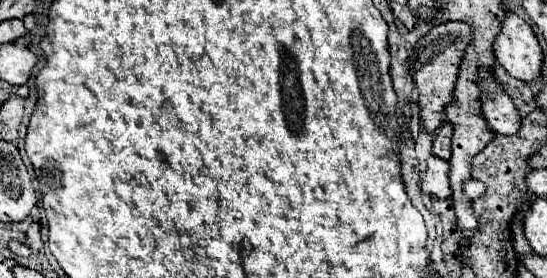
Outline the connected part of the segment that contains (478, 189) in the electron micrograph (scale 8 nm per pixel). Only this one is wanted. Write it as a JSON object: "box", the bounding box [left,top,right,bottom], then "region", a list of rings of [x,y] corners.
{"box":[463,179,485,199],"region":[[[473,179],[473,181],[469,181],[469,185],[463,185],[463,191],[465,191],[465,195],[469,199],[477,199],[477,197],[481,197],[485,193],[485,183]]]}

